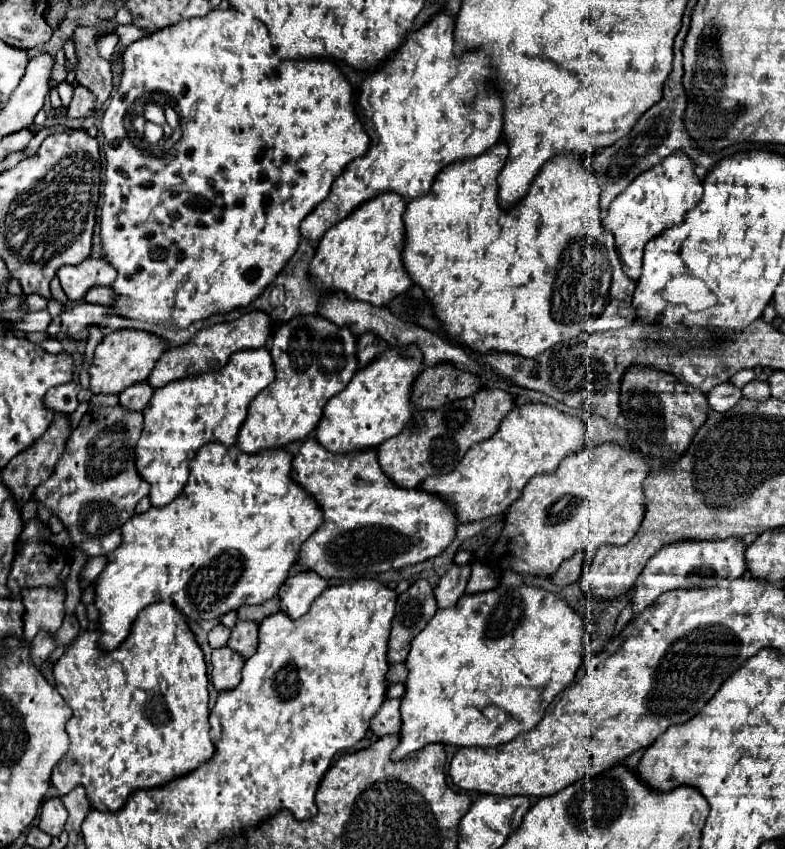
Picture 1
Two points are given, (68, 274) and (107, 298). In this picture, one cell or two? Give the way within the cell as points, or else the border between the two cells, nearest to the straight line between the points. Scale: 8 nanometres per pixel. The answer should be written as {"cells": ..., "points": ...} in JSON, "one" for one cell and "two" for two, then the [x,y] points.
{"cells":"two","points":[[83,301],[85,293],[89,289],[91,289],[91,287],[96,287],[97,285],[104,285],[110,287]]}

